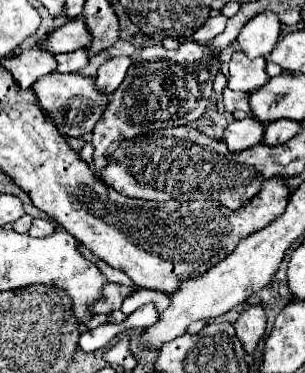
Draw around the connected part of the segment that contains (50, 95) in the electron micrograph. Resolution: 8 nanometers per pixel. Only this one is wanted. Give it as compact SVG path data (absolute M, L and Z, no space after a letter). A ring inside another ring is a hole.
M51 72L51 74L41 76L31 86L31 90L35 92L43 112L47 112L47 116L51 116L51 122L59 128L59 132L65 138L81 138L81 136L93 132L105 106L109 104L109 98L95 88L95 80L89 76L81 76L81 74Z

